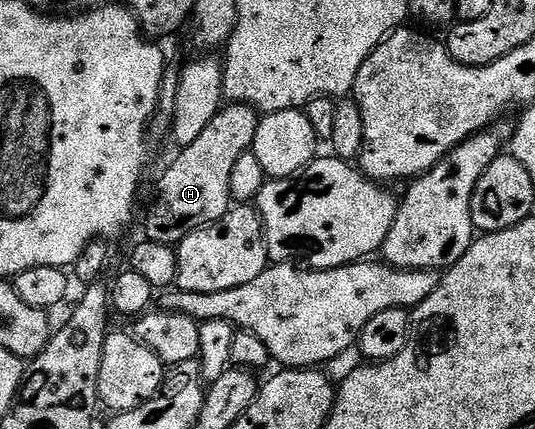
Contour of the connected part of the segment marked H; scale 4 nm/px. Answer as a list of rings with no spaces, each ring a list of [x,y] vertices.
[[[228,102],[219,108],[217,117],[213,117],[213,121],[209,121],[209,126],[199,134],[197,141],[193,141],[193,145],[182,148],[178,152],[179,156],[168,165],[167,172],[160,177],[155,204],[147,211],[146,238],[150,242],[175,245],[191,231],[207,227],[211,223],[221,221],[221,217],[225,217],[225,213],[233,206],[229,176],[233,174],[233,165],[237,165],[237,157],[251,151],[253,141],[257,137],[257,125],[260,118],[260,112],[256,111],[254,107],[248,107],[246,103]]]

